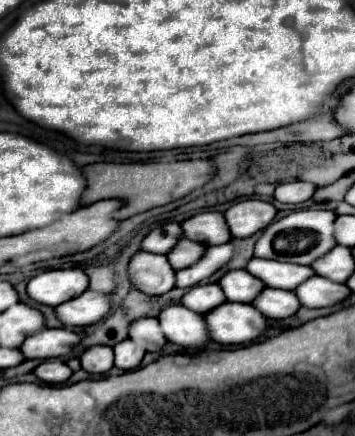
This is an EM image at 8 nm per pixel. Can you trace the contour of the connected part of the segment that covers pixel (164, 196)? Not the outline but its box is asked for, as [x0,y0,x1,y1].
[80,160,214,220]

